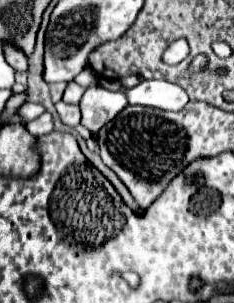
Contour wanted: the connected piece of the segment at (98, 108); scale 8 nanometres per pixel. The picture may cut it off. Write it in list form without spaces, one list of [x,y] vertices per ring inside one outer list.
[[[91,84],[81,102],[81,124],[91,132],[99,132],[109,120],[113,120],[127,106],[125,92],[111,92],[99,84]]]

